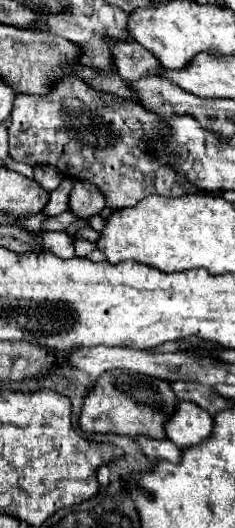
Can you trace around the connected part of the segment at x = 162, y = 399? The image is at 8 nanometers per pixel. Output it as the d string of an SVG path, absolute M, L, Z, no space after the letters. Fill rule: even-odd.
M114 369L104 373L96 381L92 393L84 399L80 427L86 433L116 433L130 439L138 439L142 435L150 439L166 439L164 425L176 413L176 405L178 397L168 381Z

